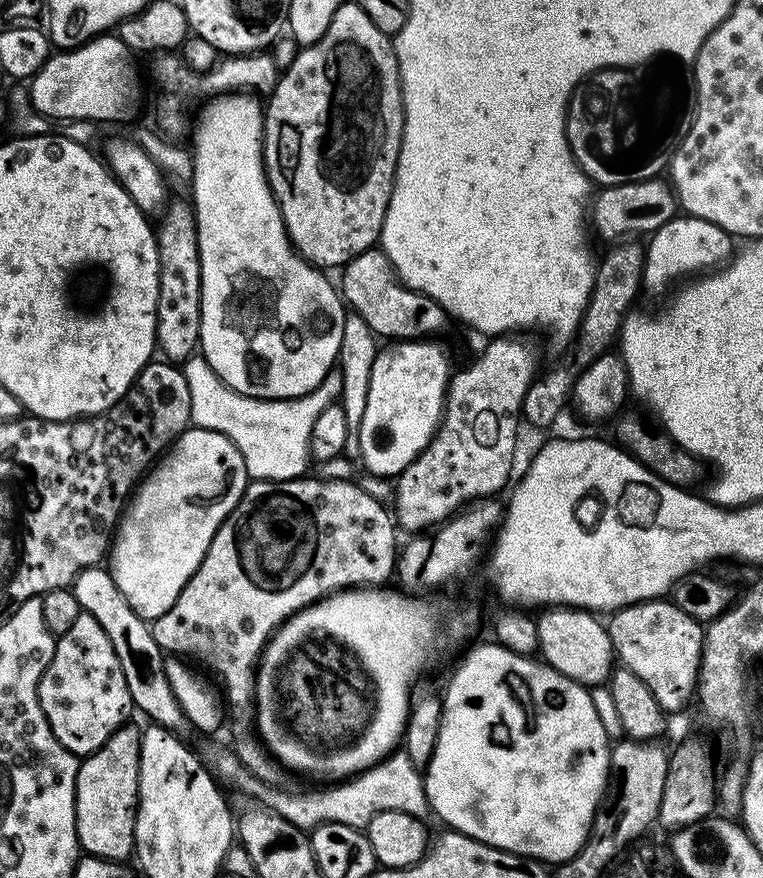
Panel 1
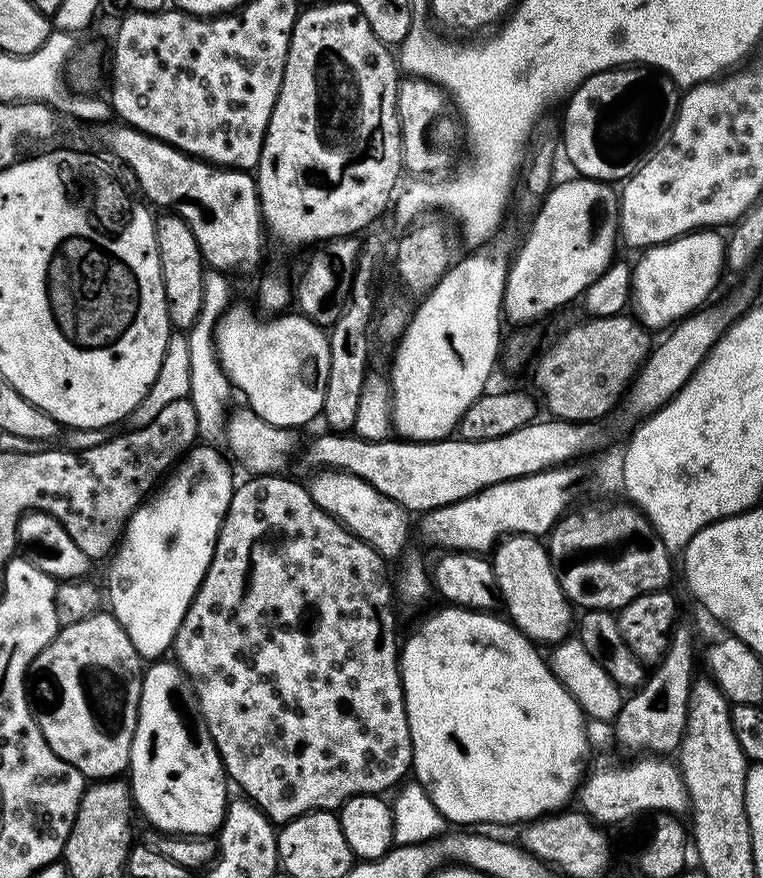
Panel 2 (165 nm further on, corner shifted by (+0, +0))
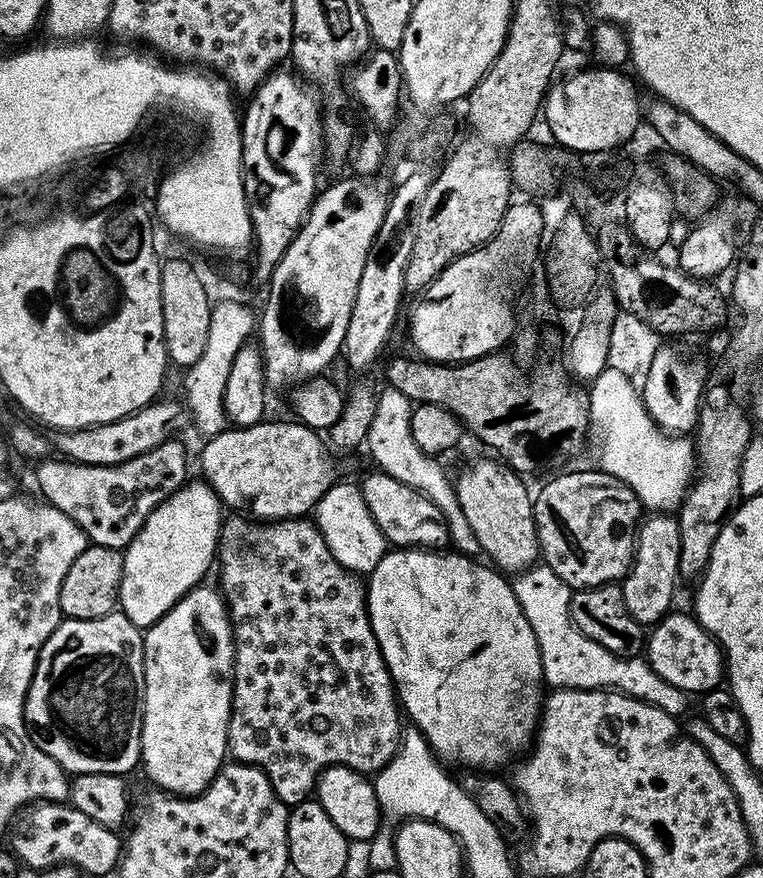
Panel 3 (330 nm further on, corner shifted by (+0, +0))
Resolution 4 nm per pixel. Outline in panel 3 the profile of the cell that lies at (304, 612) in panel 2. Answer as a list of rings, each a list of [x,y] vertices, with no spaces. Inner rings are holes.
[[[236,518],[223,525],[222,543],[218,548],[218,568],[220,564],[219,591],[232,617],[232,631],[236,642],[236,664],[232,668],[232,717],[228,723],[228,750],[233,761],[253,764],[268,775],[276,797],[282,803],[295,806],[313,795],[320,773],[335,764],[343,768],[352,768],[355,772],[375,774],[391,762],[400,749],[402,739],[402,708],[398,703],[392,676],[382,658],[378,638],[372,633],[372,623],[368,617],[366,588],[359,575],[353,574],[330,554],[326,538],[322,538],[320,529],[308,518],[274,520],[271,522],[253,522],[248,518]]]

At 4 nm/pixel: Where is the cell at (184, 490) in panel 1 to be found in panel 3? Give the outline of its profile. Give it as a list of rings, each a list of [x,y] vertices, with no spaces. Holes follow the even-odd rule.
[[[196,478],[191,482],[186,482],[180,487],[177,492],[170,494],[165,500],[160,502],[160,505],[150,513],[146,518],[146,522],[142,526],[142,530],[132,539],[127,548],[123,549],[124,554],[124,577],[122,578],[122,595],[118,601],[119,607],[122,609],[124,616],[130,618],[130,622],[135,624],[137,628],[146,630],[152,624],[157,624],[163,616],[169,612],[173,606],[178,603],[181,598],[186,595],[187,592],[192,591],[193,588],[197,587],[201,583],[200,580],[208,572],[208,567],[213,567],[214,561],[218,556],[218,545],[222,540],[222,519],[220,520],[220,512],[222,513],[222,505],[218,497],[216,497],[216,491],[213,490],[209,484],[203,479]]]

